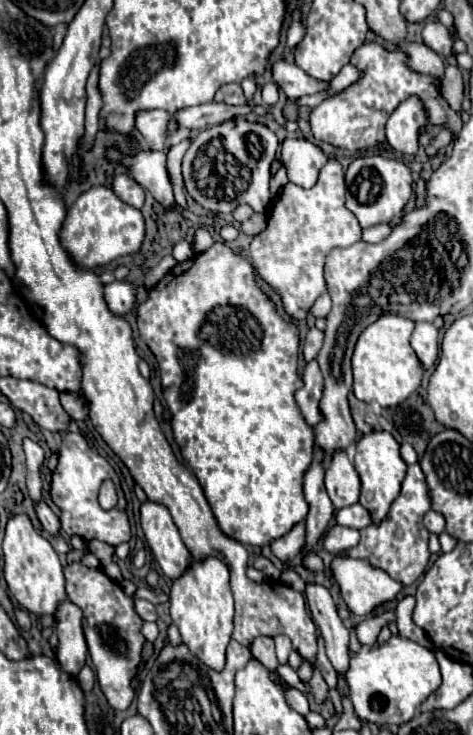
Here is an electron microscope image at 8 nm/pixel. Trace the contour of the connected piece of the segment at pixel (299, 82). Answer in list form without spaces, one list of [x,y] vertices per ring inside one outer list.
[[[277,60],[273,64],[273,78],[279,84],[279,88],[293,100],[307,94],[317,94],[329,88],[329,82],[321,82],[311,78],[307,72],[303,72],[295,62],[283,62]]]

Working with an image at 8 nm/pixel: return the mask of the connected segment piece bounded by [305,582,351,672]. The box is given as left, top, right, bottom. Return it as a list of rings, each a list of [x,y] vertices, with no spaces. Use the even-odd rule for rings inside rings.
[[[311,582],[305,588],[305,600],[313,616],[313,622],[319,626],[325,638],[325,650],[333,668],[337,672],[345,672],[351,658],[349,656],[349,630],[343,626],[329,590]]]

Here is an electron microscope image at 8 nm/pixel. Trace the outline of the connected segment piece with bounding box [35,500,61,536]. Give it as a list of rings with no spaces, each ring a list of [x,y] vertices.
[[[39,500],[39,502],[35,502],[35,514],[37,514],[37,518],[39,518],[39,522],[43,524],[43,528],[49,532],[49,534],[57,534],[59,532],[59,528],[61,528],[61,524],[59,524],[59,518],[53,514],[53,510],[45,504],[45,500]]]

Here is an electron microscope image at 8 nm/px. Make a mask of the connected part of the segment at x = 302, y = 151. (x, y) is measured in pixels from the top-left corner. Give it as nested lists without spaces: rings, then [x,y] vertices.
[[[285,138],[281,142],[281,164],[287,168],[287,178],[301,188],[317,184],[319,170],[327,160],[327,154],[305,138]]]

